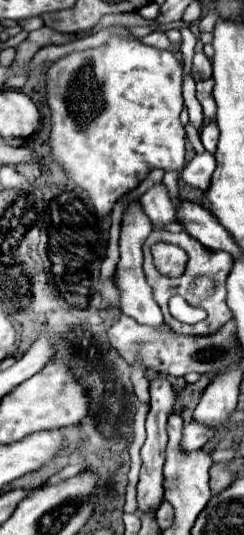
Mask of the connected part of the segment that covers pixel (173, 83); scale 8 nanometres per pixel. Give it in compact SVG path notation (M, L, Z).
M111 37L107 45L103 47L97 47L97 49L89 49L89 51L75 51L75 53L69 53L61 59L57 59L49 73L47 73L47 103L49 103L49 109L51 109L51 139L49 139L49 145L51 145L51 157L67 171L69 179L73 183L77 183L79 187L83 187L91 201L93 201L93 207L97 209L99 215L105 215L113 209L117 197L133 191L145 177L151 169L159 167L163 171L181 171L183 165L185 165L185 129L179 121L179 115L183 111L183 97L181 97L181 81L183 81L183 67L179 65L177 57L171 53L171 51L163 51L163 49L157 49L157 47L149 47L149 45L143 45L139 43L137 39L121 39L121 37Z

